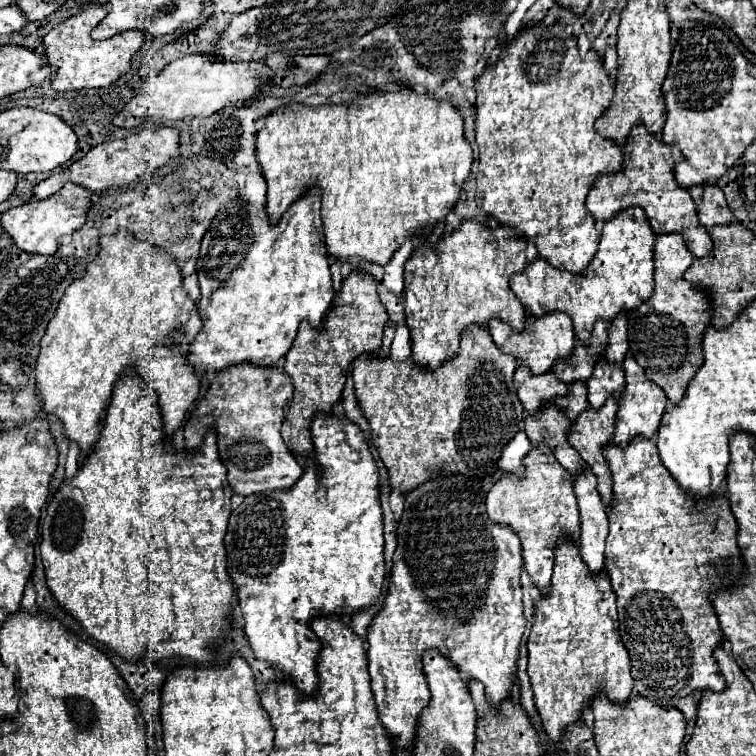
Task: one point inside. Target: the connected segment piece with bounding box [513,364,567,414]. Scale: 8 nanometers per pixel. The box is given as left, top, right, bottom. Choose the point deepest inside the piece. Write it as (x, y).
(532, 390)

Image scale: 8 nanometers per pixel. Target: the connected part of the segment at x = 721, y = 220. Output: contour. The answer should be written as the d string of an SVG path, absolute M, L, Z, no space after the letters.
M707 184L703 190L703 198L697 206L699 222L707 228L713 228L717 224L735 224L737 218L731 214L725 194L717 184Z

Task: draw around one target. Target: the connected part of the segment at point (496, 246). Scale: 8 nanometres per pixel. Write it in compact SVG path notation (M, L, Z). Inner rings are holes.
M461 220L461 224L439 238L437 242L419 240L405 262L405 274L417 270L417 282L405 282L403 302L406 325L411 330L413 360L435 370L443 360L451 358L459 348L461 330L467 324L485 326L489 318L499 316L509 326L521 330L527 322L523 304L509 288L511 274L527 266L527 240L515 236L513 228L489 230L475 220ZM475 306L475 314L467 314Z

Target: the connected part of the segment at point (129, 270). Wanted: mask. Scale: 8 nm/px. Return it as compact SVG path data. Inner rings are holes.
M123 228L113 236L101 236L97 256L85 266L83 278L67 286L41 340L41 352L37 358L37 390L45 412L49 416L57 416L65 424L67 440L79 442L81 452L89 454L103 428L113 386L123 374L123 368L133 364L139 366L139 374L155 386L159 406L163 410L165 434L173 438L175 428L181 424L199 394L199 378L187 360L189 344L195 340L199 330L199 308L183 288L183 276L175 256L161 252L149 238L137 238Z

